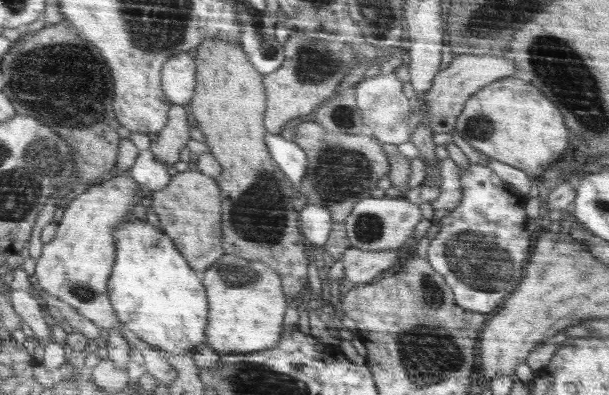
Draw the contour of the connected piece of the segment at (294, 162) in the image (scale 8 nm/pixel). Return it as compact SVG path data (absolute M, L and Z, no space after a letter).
M267 132L267 145L272 158L288 179L295 184L307 172L307 157L305 151L293 141L286 140L283 135Z

